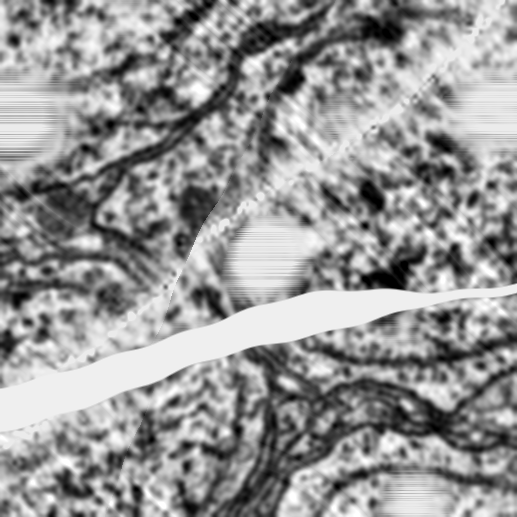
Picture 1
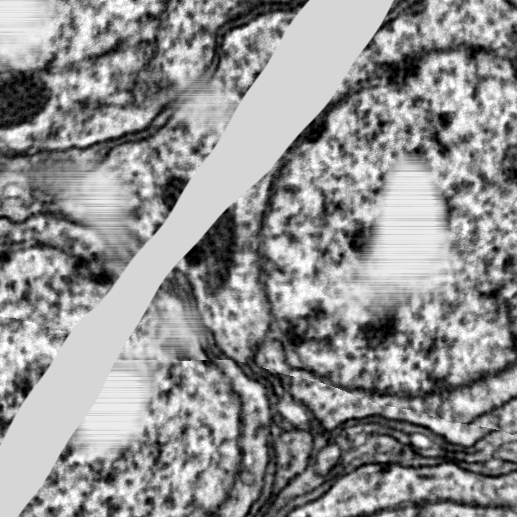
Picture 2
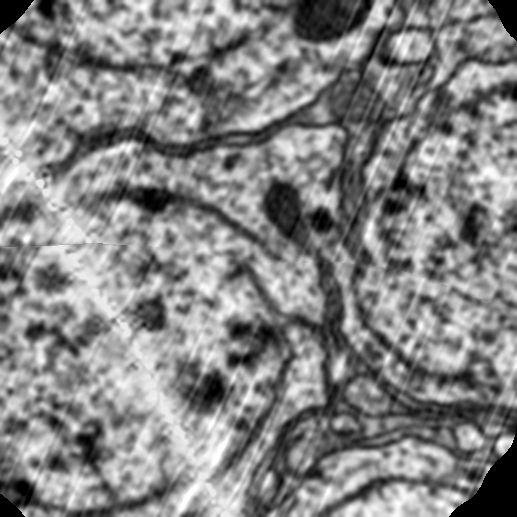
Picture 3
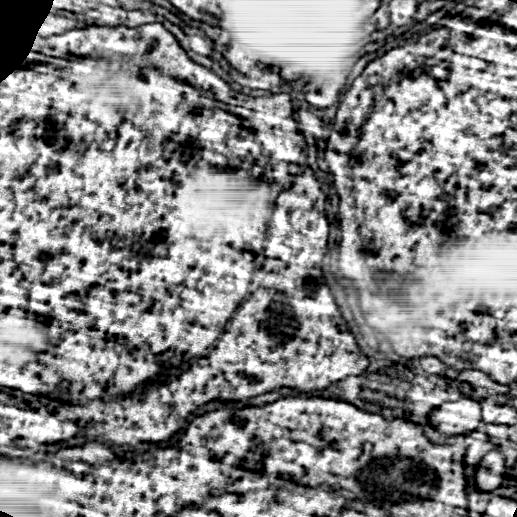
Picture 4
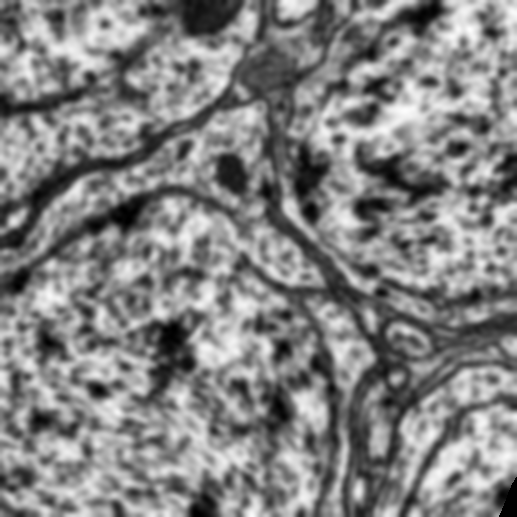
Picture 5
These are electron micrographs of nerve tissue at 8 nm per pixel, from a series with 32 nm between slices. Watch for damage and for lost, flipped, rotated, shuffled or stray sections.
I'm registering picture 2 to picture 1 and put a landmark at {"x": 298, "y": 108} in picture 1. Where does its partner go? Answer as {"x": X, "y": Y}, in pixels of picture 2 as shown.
{"x": 317, "y": 156}

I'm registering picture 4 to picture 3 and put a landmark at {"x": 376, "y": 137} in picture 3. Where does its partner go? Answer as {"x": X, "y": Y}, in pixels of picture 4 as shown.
{"x": 394, "y": 346}

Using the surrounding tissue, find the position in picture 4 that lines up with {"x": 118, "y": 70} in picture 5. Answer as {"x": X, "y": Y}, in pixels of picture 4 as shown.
{"x": 266, "y": 486}

